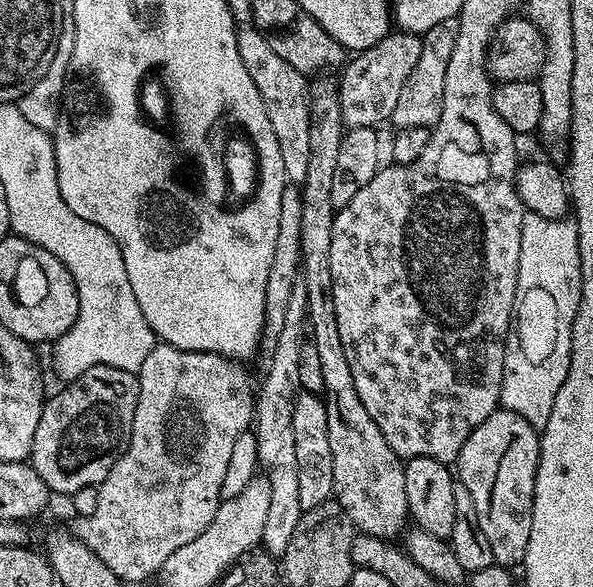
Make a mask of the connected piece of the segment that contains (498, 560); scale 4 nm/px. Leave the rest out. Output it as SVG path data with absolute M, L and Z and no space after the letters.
M505 408L496 409L469 439L465 439L465 447L461 447L457 462L457 480L469 487L469 495L473 495L473 507L477 507L477 519L489 539L489 547L493 551L496 565L508 567L522 566L525 551L529 547L529 531L533 527L533 499L535 498L535 476L539 466L540 434L521 415Z

